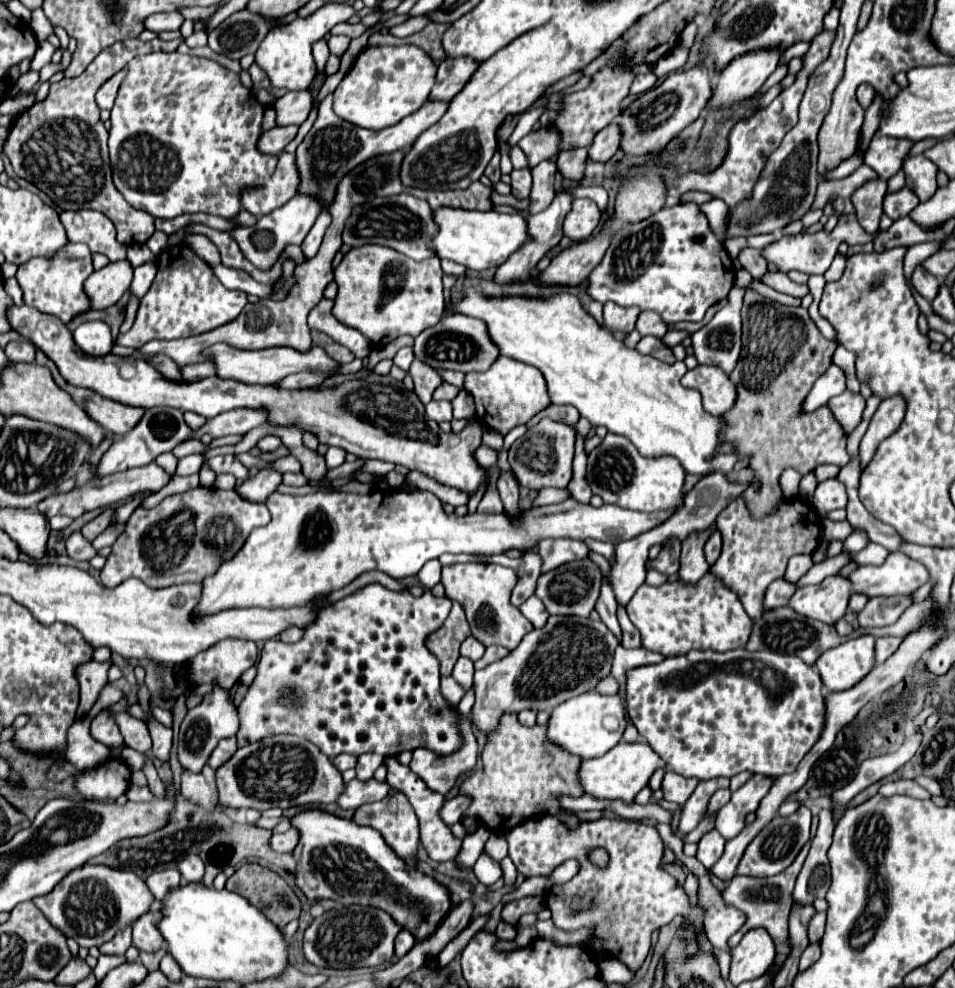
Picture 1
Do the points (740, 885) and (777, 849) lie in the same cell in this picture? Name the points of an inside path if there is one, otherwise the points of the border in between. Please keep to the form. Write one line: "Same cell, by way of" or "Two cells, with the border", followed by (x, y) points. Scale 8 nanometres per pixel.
Two cells, with the border (736, 875), (775, 877), (777, 874), (783, 873), (783, 870), (786, 870), (795, 861), (801, 849), (810, 840)

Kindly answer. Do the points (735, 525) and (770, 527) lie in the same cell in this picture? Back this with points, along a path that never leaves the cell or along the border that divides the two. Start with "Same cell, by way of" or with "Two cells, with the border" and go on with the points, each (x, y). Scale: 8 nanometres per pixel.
Same cell, by way of (752, 525)

